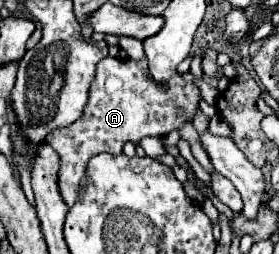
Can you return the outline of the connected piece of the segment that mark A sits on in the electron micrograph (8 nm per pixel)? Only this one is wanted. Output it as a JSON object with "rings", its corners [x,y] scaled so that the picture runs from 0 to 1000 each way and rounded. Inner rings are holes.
{"rings":[[[369,228],[348,252],[341,331],[326,339],[326,394],[312,409],[312,441],[290,465],[247,488],[240,504],[183,512],[161,551],[211,606],[219,661],[204,732],[226,795],[254,819],[290,748],[290,709],[312,677],[312,638],[348,606],[405,606],[427,614],[441,598],[448,559],[498,567],[527,535],[584,543],[613,512],[649,504],[685,480],[713,433],[720,370],[692,323],[663,323],[649,291],[627,291],[606,323],[556,323],[534,299],[527,236],[427,236],[427,228]]]}

